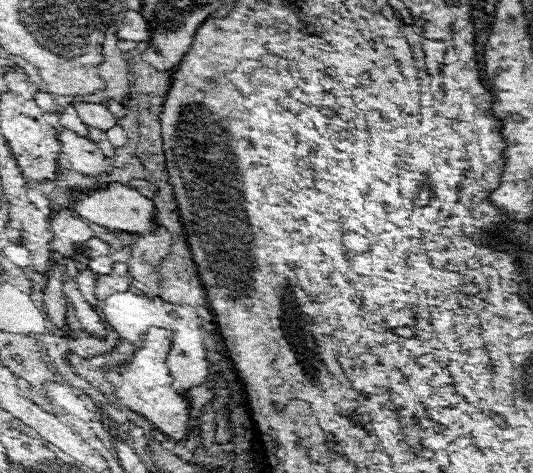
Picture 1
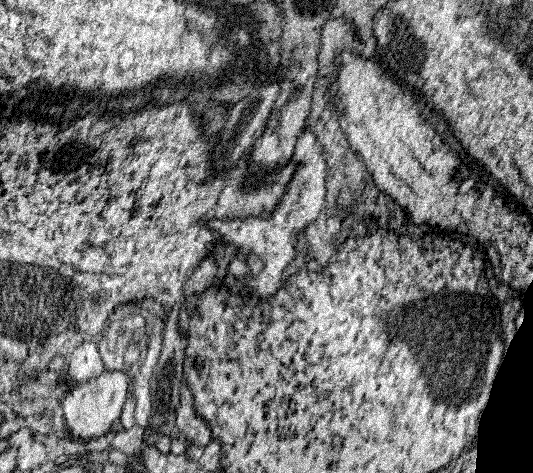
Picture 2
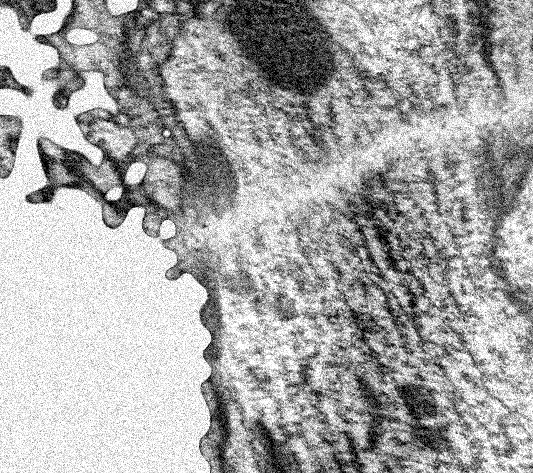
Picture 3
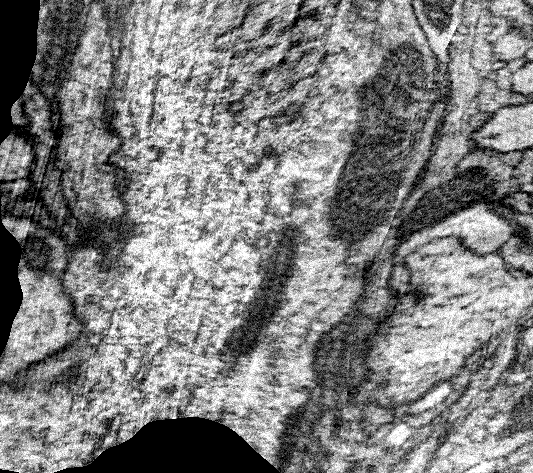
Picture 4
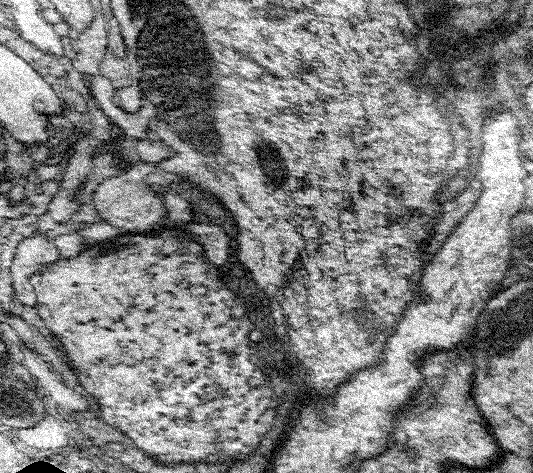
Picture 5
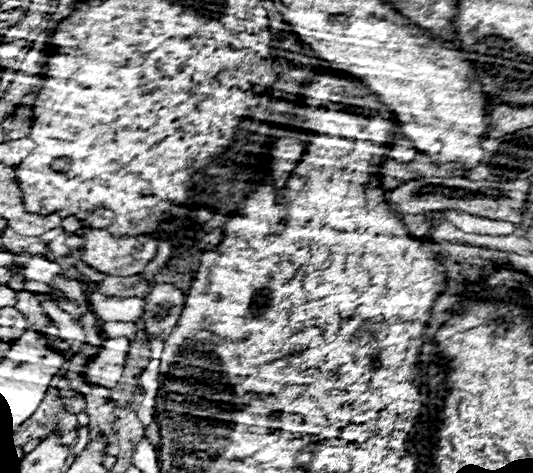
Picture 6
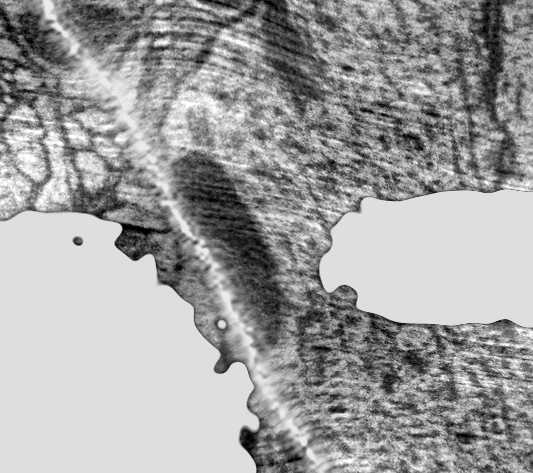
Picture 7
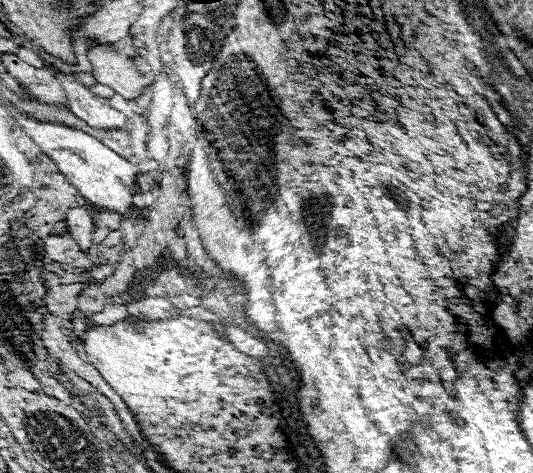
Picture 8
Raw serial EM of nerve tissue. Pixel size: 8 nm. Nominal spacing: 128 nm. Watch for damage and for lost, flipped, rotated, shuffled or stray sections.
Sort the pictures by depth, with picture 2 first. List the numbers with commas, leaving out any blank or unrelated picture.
2, 6, 5, 8, 4, 1, 7, 3

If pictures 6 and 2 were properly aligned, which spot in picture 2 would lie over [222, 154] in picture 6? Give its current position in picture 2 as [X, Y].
[299, 298]

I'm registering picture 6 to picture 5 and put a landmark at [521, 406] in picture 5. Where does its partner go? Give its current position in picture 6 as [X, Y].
[513, 2]

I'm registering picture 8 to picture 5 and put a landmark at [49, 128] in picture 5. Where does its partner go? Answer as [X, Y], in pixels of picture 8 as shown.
[107, 176]

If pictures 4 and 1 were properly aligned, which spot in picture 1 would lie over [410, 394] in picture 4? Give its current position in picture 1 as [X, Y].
[182, 460]

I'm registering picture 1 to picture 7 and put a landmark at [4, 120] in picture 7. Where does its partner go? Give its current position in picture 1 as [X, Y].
[10, 124]

